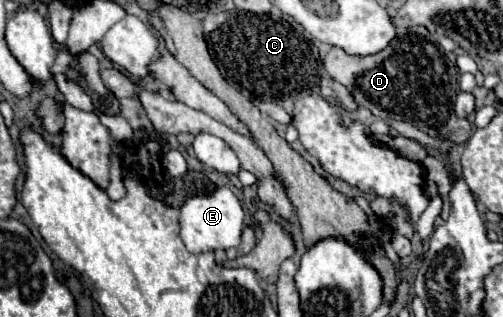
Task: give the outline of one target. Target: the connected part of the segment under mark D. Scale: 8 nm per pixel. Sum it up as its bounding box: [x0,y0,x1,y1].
[324,26,472,144]

